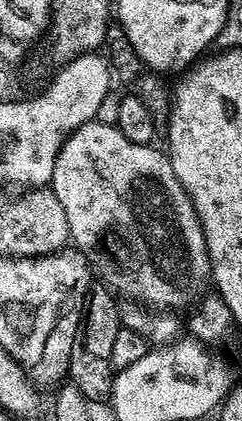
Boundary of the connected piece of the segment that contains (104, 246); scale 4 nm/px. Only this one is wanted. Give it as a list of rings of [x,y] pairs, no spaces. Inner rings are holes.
[[[97,120],[84,123],[76,132],[77,138],[78,146],[72,147],[73,145],[71,145],[61,155],[60,178],[62,174],[62,182],[55,181],[52,186],[56,200],[60,200],[60,204],[64,208],[64,216],[68,216],[68,228],[70,229],[70,238],[73,245],[86,252],[91,252],[90,250],[94,250],[99,246],[103,254],[102,270],[106,273],[107,278],[105,278],[105,281],[119,295],[125,296],[127,299],[133,299],[135,302],[143,303],[150,308],[157,308],[159,311],[169,312],[178,312],[181,306],[188,305],[190,301],[193,303],[207,289],[208,283],[211,281],[210,257],[206,251],[206,237],[202,231],[200,220],[194,211],[194,205],[190,197],[184,192],[180,182],[176,180],[176,172],[172,172],[169,157],[161,149],[159,149],[160,151],[154,150],[153,145],[132,144],[128,140],[128,136],[124,136],[119,132],[117,125],[109,126]]]

